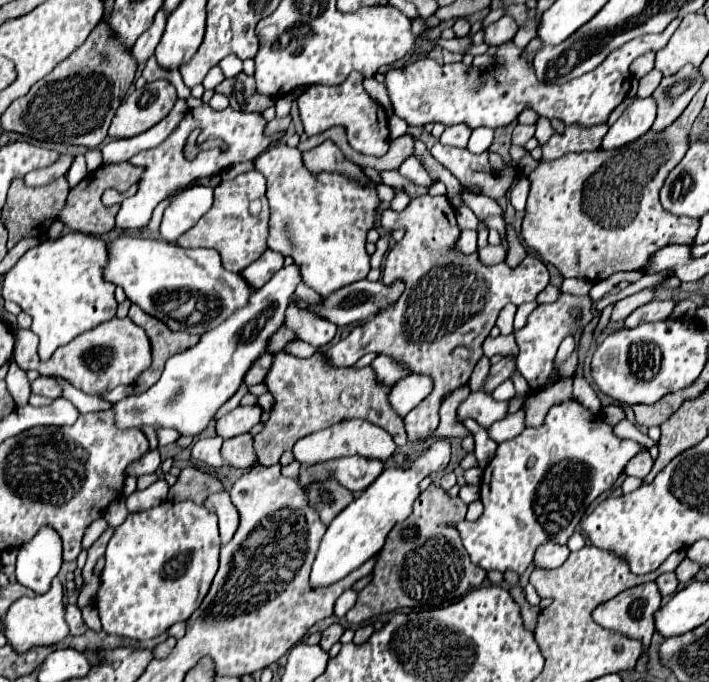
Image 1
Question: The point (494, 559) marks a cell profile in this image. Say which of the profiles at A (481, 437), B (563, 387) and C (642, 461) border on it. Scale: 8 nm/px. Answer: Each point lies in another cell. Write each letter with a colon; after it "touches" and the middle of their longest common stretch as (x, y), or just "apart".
A: touches (493, 456)
B: touches (548, 412)
C: touches (632, 458)

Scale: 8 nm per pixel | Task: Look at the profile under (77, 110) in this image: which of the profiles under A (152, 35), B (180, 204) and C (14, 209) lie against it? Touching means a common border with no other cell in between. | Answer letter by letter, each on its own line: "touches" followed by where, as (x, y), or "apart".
A: touches (132, 57)
B: apart
C: apart

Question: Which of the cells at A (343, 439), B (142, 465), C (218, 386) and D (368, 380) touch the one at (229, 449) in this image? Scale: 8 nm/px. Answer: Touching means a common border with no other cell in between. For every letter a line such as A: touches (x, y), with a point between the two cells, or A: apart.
A: apart
B: apart
C: apart
D: touches (254, 448)

